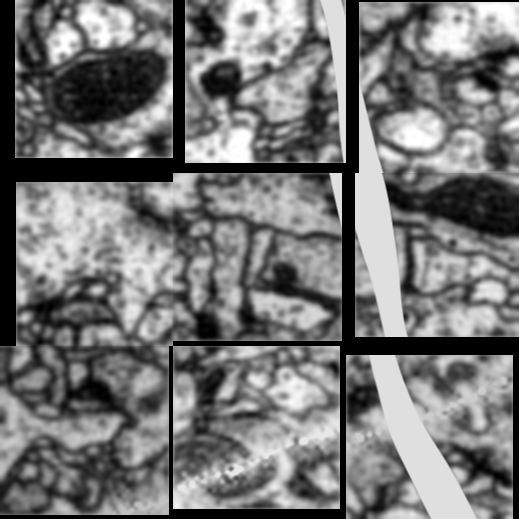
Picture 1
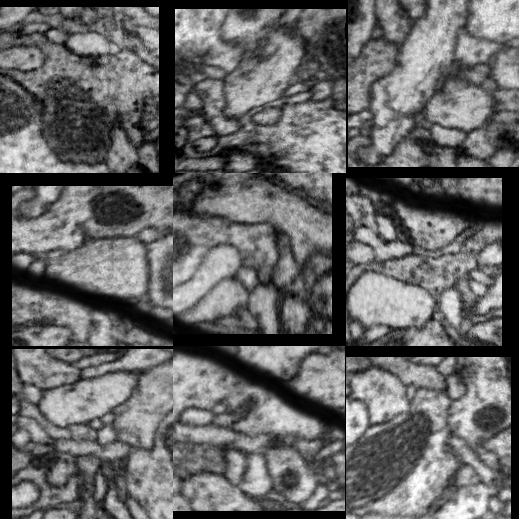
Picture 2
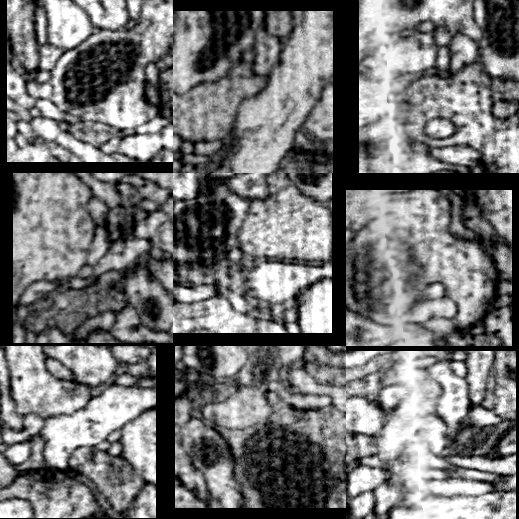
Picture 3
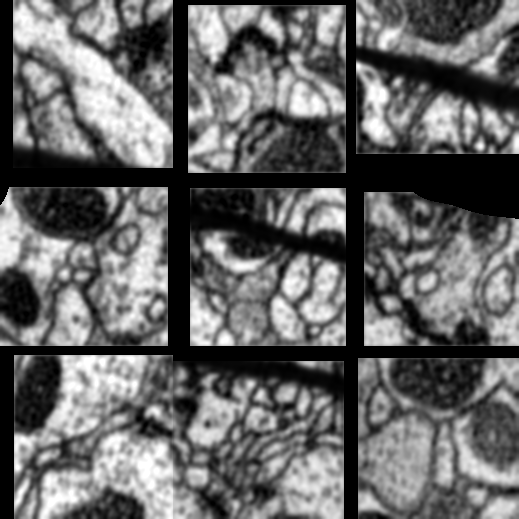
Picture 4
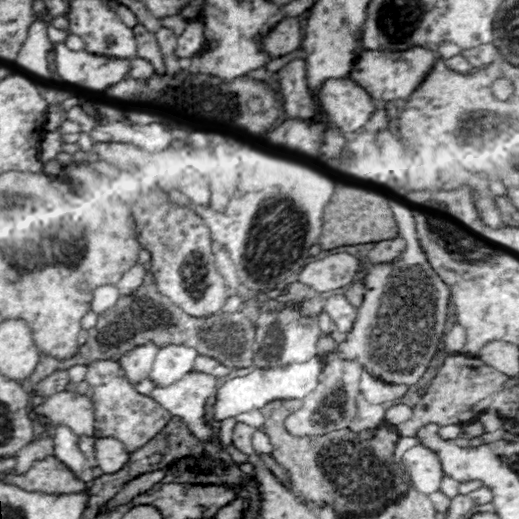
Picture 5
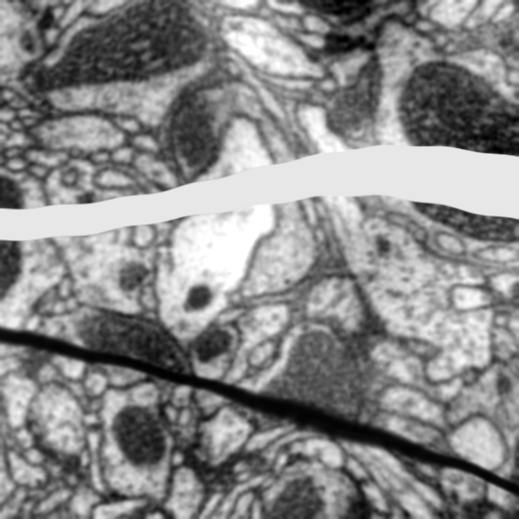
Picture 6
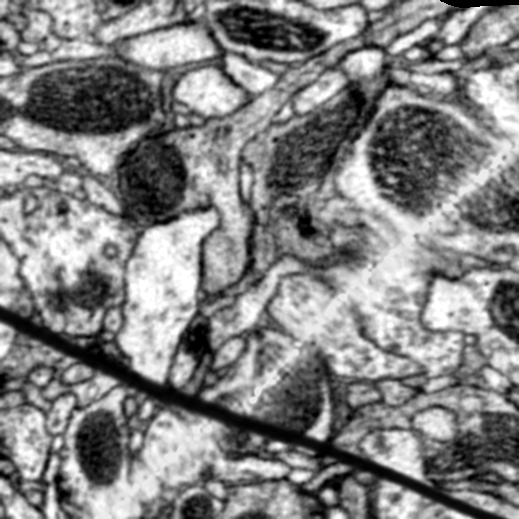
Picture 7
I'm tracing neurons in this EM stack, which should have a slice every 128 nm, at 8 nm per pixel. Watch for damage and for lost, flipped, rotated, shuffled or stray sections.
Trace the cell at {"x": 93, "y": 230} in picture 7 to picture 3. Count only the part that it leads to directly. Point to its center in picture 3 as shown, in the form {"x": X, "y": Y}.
{"x": 154, "y": 305}

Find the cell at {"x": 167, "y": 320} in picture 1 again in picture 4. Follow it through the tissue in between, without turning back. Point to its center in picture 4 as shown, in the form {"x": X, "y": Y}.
{"x": 296, "y": 278}

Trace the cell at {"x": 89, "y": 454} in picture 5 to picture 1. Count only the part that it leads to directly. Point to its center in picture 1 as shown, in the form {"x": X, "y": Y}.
{"x": 88, "y": 490}

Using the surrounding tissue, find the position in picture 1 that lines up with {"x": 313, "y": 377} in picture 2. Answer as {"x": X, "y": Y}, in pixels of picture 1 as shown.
{"x": 189, "y": 193}

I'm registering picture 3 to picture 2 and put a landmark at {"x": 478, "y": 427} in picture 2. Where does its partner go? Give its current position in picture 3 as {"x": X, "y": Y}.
{"x": 178, "y": 81}

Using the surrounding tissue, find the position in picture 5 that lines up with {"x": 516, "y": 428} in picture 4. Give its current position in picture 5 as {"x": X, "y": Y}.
{"x": 428, "y": 318}

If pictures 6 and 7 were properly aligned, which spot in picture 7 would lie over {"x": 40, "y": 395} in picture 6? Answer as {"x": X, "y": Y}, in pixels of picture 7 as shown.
{"x": 9, "y": 405}

